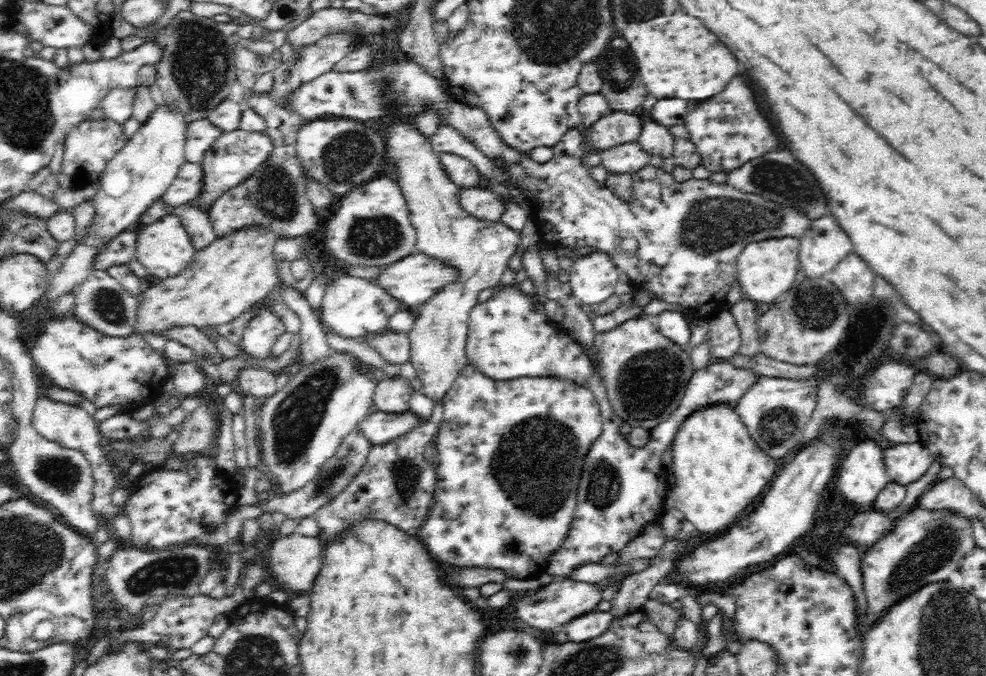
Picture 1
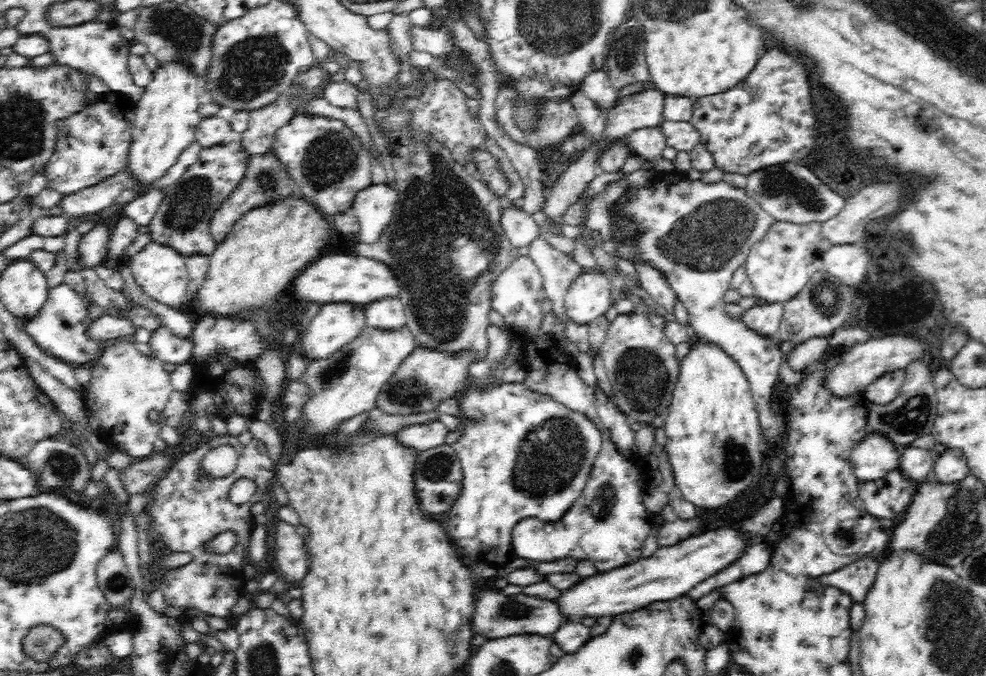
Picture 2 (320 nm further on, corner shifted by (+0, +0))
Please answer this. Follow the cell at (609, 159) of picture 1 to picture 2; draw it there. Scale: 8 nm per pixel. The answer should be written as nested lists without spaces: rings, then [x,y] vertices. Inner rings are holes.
[[[660,126],[633,131],[622,141],[628,147],[632,156],[639,157],[645,161],[658,158],[660,154],[662,155],[662,150],[666,148],[666,140],[662,135],[662,131],[660,131]]]

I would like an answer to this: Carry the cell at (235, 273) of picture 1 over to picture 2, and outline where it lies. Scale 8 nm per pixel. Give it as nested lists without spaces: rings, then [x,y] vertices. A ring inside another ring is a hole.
[[[287,199],[272,207],[249,211],[235,223],[229,235],[217,243],[216,248],[211,252],[206,276],[199,282],[193,297],[186,300],[187,309],[191,312],[197,310],[212,317],[229,317],[254,310],[255,307],[266,306],[272,298],[289,289],[297,274],[308,263],[320,258],[321,248],[328,245],[336,246],[338,239],[339,235],[330,226],[327,217],[302,199]]]

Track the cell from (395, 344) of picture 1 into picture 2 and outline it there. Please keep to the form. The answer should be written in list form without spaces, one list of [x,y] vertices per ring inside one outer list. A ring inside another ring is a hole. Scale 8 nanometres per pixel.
[[[384,298],[368,304],[367,326],[380,330],[399,330],[407,326],[405,304],[399,298]]]

